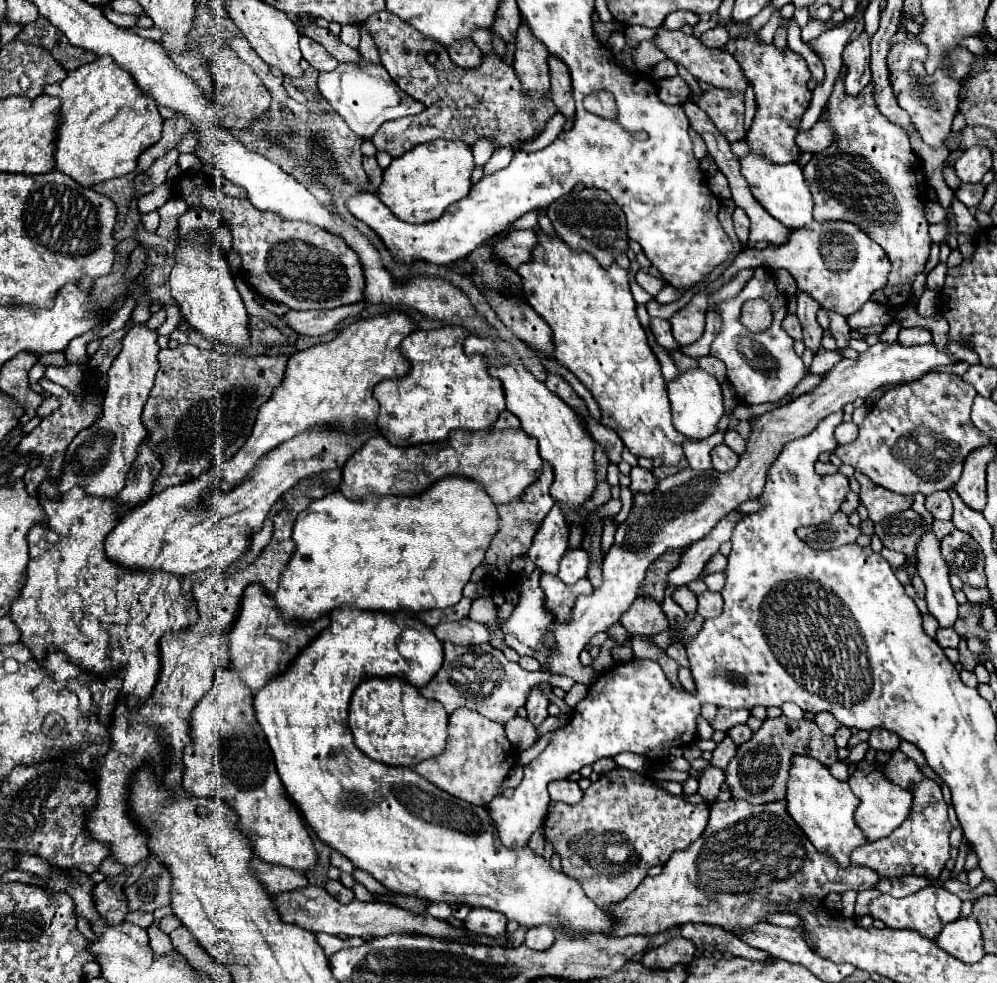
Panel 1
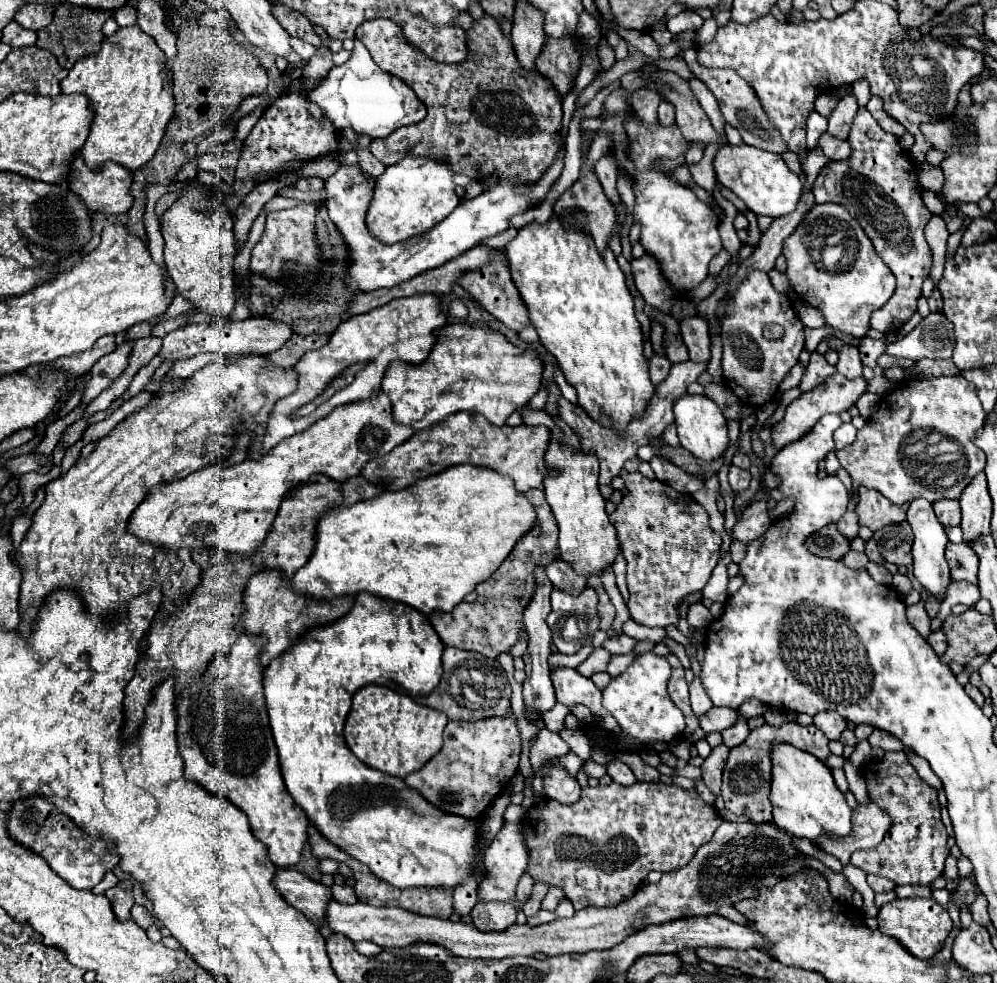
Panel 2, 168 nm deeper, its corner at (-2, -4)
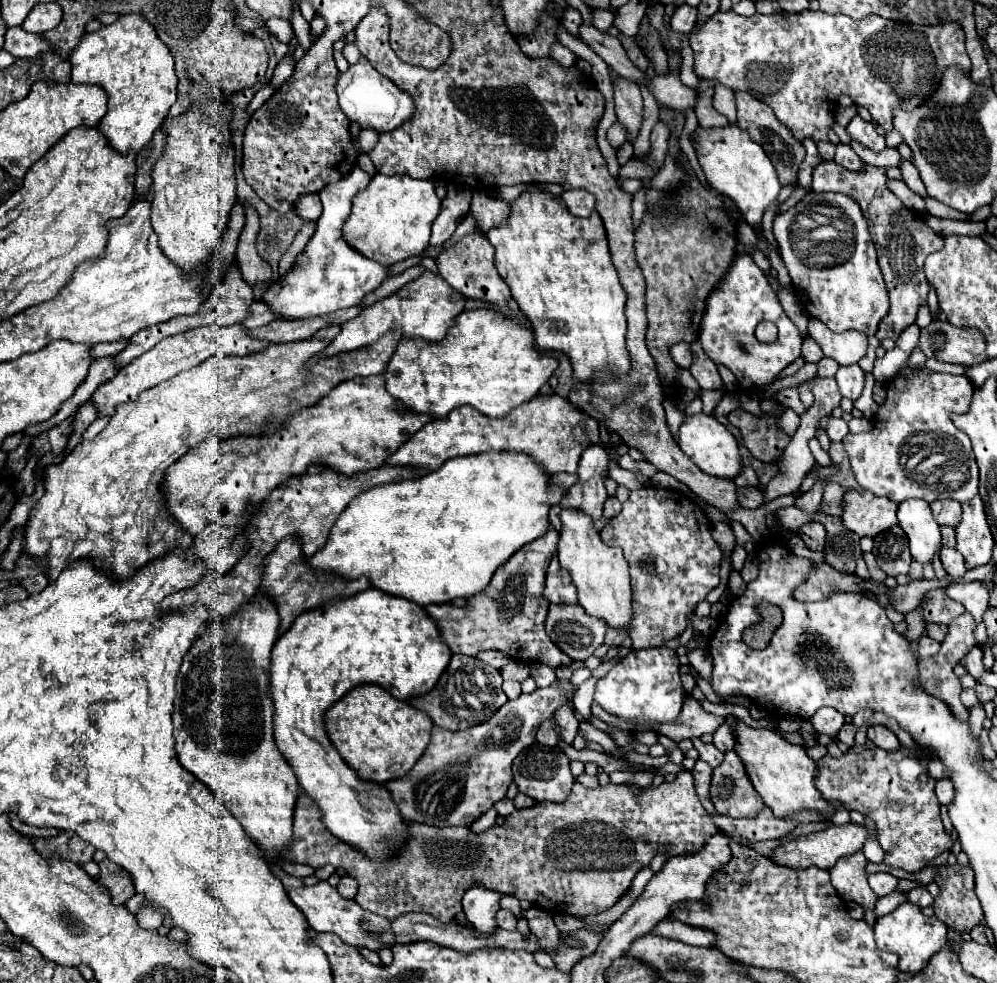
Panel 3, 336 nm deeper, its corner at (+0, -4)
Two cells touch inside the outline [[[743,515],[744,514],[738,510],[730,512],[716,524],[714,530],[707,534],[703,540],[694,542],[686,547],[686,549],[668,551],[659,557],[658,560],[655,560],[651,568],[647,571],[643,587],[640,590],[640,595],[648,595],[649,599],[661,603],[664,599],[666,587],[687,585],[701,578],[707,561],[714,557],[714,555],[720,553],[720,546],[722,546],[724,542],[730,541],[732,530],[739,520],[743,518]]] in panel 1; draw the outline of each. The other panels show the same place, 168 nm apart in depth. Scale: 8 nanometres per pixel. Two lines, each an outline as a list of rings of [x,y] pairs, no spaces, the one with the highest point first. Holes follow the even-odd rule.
[[[738,510],[730,512],[703,540],[686,547],[680,555],[677,566],[667,573],[666,587],[687,585],[701,578],[707,561],[720,553],[720,546],[724,542],[730,541],[732,530],[743,518],[743,515]]]
[[[684,549],[668,551],[653,562],[647,571],[640,595],[648,595],[649,599],[662,602],[665,595],[667,573],[673,570],[674,566],[677,566],[683,551]]]

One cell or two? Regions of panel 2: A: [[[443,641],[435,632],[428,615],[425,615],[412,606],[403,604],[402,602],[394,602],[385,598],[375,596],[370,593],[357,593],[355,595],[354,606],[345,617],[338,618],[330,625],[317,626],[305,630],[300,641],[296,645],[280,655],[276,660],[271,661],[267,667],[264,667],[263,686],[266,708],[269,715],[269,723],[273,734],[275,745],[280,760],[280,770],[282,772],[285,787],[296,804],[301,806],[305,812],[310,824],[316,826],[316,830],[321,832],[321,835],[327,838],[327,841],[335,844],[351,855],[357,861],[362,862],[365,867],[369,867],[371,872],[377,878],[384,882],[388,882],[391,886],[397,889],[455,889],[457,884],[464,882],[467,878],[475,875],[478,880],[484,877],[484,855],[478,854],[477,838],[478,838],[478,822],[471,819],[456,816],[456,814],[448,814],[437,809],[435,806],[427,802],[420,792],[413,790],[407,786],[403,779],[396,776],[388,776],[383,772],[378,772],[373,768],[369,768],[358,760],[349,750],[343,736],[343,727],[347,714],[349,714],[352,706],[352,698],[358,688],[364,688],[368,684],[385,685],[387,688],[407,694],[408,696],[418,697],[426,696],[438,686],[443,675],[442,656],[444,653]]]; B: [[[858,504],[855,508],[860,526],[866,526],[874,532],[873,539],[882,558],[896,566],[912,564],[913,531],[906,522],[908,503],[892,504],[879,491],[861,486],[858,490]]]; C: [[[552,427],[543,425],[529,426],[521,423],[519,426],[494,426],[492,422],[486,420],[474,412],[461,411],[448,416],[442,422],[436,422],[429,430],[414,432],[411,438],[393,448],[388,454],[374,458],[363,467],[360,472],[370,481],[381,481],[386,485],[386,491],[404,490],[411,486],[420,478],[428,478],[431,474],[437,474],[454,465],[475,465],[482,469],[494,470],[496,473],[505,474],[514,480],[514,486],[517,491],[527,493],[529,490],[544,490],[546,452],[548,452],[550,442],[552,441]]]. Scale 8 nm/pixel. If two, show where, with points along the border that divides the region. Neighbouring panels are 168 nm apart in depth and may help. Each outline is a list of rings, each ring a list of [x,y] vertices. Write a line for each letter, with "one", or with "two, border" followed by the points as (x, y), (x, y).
A: one
B: two, border (905, 521), (902, 520), (884, 525), (874, 532)
C: one

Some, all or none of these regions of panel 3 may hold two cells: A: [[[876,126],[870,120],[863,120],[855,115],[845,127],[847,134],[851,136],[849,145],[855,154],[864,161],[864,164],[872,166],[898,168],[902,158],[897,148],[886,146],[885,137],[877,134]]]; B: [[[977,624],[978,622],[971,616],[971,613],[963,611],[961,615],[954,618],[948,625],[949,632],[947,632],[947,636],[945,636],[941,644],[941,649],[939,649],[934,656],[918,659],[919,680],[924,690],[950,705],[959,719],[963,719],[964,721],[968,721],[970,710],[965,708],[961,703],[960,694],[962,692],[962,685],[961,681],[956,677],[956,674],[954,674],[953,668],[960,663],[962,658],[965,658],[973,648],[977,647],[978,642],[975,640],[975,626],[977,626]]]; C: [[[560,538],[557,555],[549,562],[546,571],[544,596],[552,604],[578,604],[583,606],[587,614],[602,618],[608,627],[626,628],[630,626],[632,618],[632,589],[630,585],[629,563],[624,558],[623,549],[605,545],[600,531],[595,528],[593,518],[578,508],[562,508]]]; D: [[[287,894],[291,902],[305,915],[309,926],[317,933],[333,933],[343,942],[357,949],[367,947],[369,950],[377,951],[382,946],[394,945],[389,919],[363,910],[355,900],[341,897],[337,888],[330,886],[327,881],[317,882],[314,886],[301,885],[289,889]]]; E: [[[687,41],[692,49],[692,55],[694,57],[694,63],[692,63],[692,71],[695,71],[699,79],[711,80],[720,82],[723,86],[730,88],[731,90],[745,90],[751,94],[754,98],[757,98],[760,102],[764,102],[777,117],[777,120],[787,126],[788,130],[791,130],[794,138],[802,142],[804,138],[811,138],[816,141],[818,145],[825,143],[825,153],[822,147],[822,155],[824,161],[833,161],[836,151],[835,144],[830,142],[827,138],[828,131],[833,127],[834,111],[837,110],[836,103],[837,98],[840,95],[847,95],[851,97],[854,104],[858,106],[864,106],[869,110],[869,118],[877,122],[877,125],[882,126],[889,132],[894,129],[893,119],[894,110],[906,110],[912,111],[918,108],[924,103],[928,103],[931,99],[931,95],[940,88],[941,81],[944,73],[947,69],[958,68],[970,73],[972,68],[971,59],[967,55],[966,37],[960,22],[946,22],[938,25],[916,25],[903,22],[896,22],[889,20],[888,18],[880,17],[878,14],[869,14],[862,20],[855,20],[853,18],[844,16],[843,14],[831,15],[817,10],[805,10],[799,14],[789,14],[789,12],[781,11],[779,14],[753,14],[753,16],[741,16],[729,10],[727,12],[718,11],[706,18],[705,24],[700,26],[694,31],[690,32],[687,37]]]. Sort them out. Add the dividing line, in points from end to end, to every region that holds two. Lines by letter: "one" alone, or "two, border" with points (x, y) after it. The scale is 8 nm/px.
A: two, border (852, 140), (859, 141), (874, 152), (878, 152), (886, 146)
B: one
C: two, border (557, 555), (558, 564), (569, 575), (578, 596)
D: one
E: one

